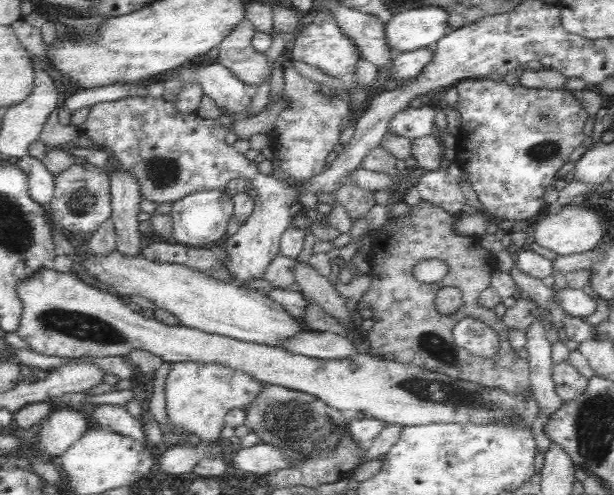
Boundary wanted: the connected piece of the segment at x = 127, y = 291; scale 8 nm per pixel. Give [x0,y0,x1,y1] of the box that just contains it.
[82,251,308,348]

